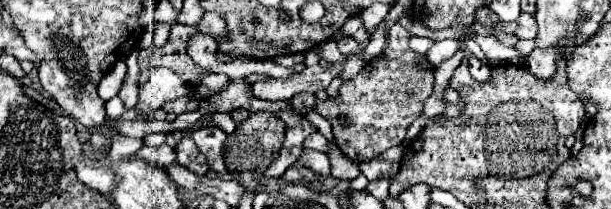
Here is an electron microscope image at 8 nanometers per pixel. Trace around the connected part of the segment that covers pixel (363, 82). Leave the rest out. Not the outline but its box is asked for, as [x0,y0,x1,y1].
[314,26,434,163]

